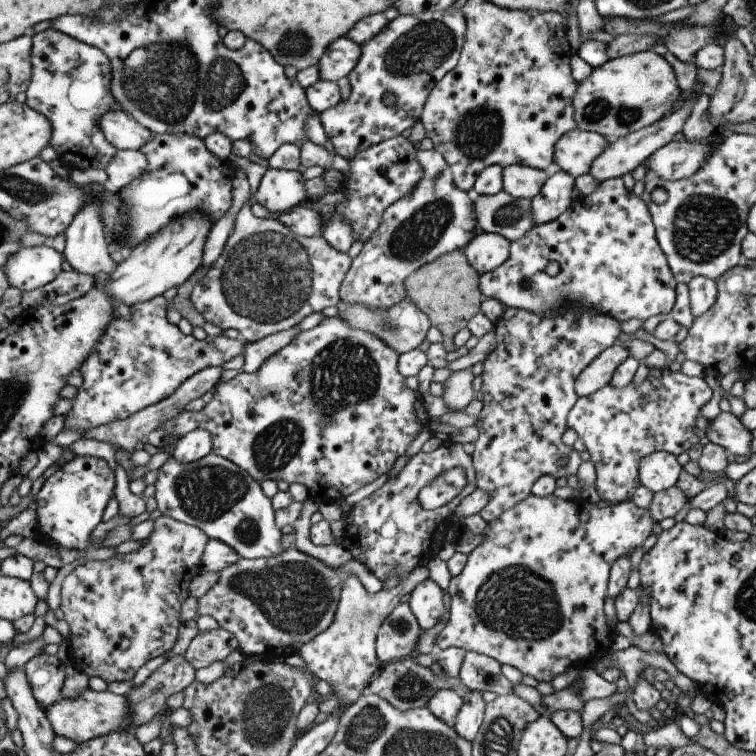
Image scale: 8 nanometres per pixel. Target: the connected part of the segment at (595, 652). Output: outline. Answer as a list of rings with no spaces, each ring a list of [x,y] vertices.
[[[554,494],[546,497],[529,495],[525,500],[509,507],[505,512],[498,514],[487,523],[484,530],[483,540],[467,553],[467,558],[461,572],[452,576],[446,588],[449,594],[450,604],[446,613],[447,623],[437,636],[435,649],[446,649],[459,647],[464,651],[473,651],[493,660],[500,665],[508,664],[517,668],[522,675],[532,676],[537,682],[550,682],[557,674],[565,672],[569,666],[580,668],[591,659],[600,659],[609,654],[612,633],[608,631],[603,616],[603,600],[606,598],[606,584],[608,583],[608,572],[611,564],[621,555],[629,555],[635,546],[639,546],[651,533],[651,524],[655,523],[650,517],[647,509],[635,506],[630,500],[621,501],[611,506],[598,508],[595,503],[590,503],[585,498],[573,500],[561,500]]]

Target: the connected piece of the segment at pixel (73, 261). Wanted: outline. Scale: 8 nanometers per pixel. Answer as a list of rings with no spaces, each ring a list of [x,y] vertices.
[[[86,201],[64,230],[64,236],[62,256],[73,271],[84,275],[96,272],[110,275],[115,270],[116,263],[109,257],[96,201]]]

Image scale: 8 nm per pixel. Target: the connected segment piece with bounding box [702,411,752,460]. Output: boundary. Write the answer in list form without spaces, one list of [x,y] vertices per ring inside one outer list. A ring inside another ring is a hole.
[[[720,411],[715,418],[707,421],[706,431],[703,431],[702,436],[705,436],[709,443],[727,449],[737,460],[749,454],[751,433],[731,411]]]

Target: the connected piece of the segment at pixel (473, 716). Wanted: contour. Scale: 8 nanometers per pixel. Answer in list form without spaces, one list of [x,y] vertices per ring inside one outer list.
[[[471,691],[463,697],[460,710],[457,711],[452,724],[454,731],[469,744],[475,738],[475,734],[477,734],[483,720],[485,702],[480,694],[476,691]]]

